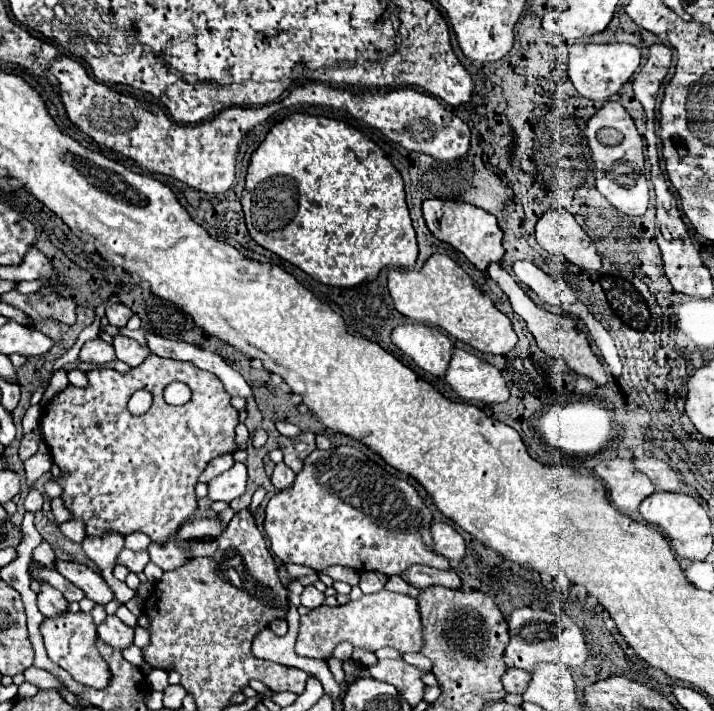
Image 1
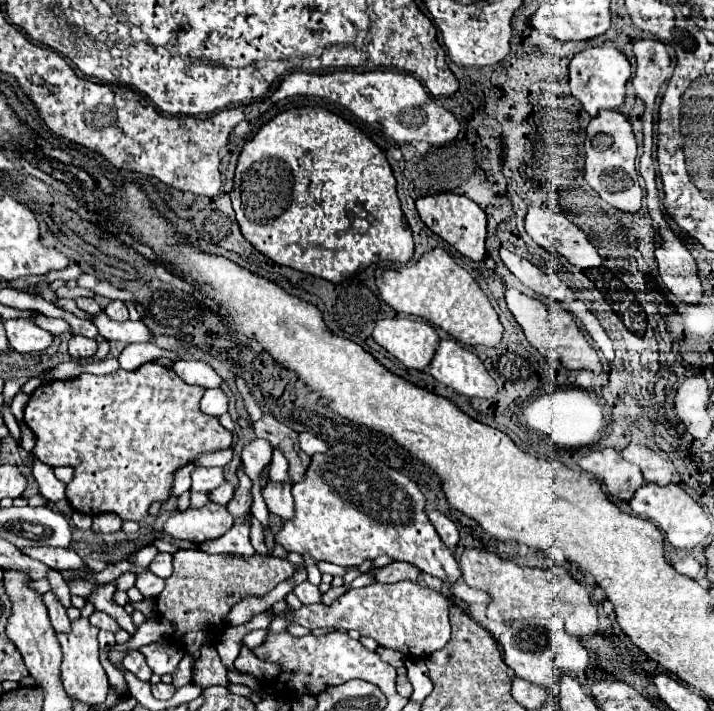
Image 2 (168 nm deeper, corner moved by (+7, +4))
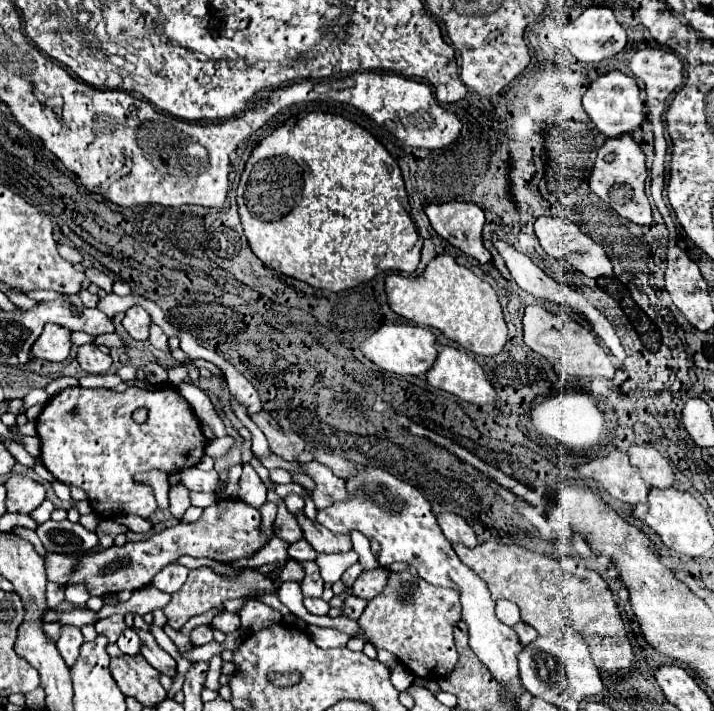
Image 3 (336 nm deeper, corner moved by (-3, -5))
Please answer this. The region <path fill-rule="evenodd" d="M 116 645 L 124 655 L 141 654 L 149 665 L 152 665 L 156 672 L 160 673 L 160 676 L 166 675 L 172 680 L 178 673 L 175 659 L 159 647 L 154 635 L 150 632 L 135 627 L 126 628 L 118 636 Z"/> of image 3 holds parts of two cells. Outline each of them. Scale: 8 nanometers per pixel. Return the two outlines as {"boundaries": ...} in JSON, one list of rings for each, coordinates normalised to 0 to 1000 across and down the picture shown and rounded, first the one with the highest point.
{"boundaries":[[[[186,883],[197,902],[197,923],[207,930],[209,935],[213,935],[218,945],[225,949],[232,949],[235,954],[244,955],[249,947],[248,934],[244,925],[241,925],[230,913],[225,913],[218,904],[216,893],[210,889],[199,887],[192,883]]],[[[176,883],[168,895],[165,895],[162,907],[165,913],[178,923],[188,923],[190,920],[197,920],[197,909],[200,909],[200,902],[197,902],[193,890],[186,886],[186,883]]]]}

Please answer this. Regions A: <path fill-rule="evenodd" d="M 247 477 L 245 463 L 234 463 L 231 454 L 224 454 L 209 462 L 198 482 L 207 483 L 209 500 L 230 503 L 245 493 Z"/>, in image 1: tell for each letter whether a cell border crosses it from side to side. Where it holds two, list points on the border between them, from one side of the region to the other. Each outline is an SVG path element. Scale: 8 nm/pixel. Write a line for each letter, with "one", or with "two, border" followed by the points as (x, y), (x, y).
A: two, border (233, 462), (231, 467), (205, 482)

